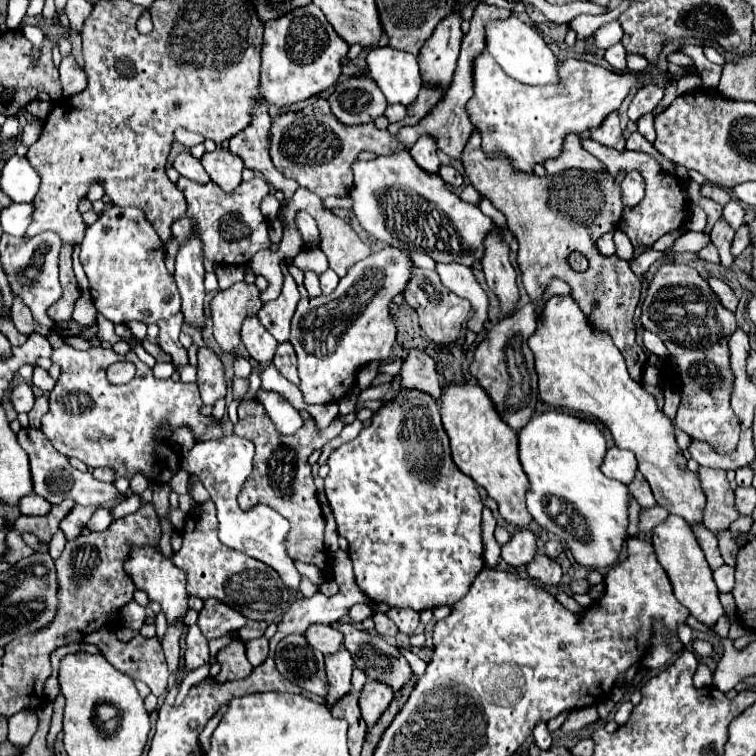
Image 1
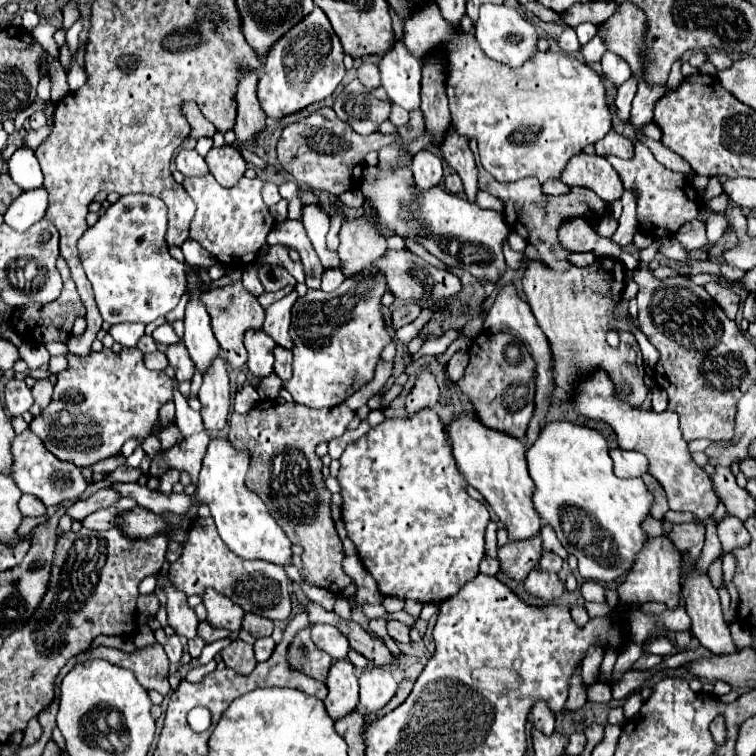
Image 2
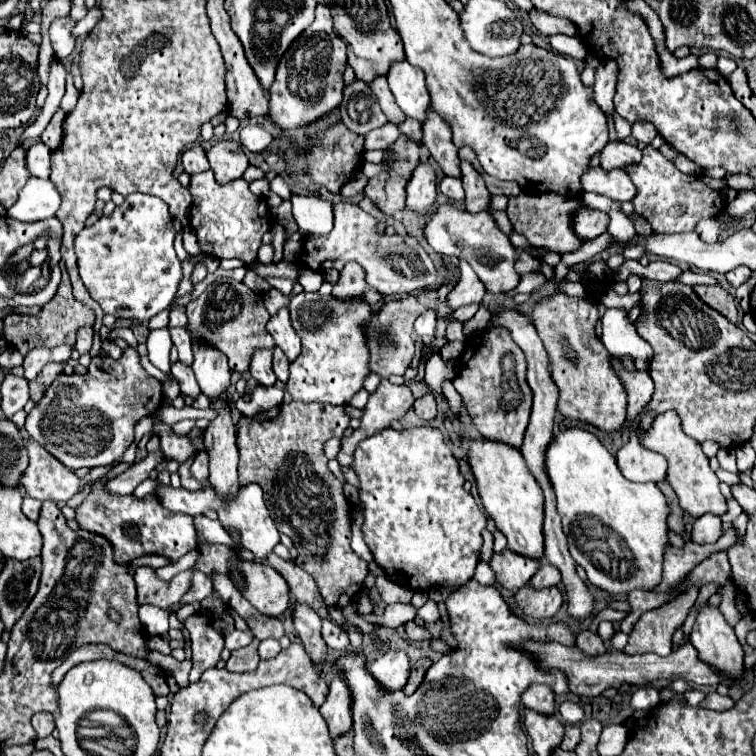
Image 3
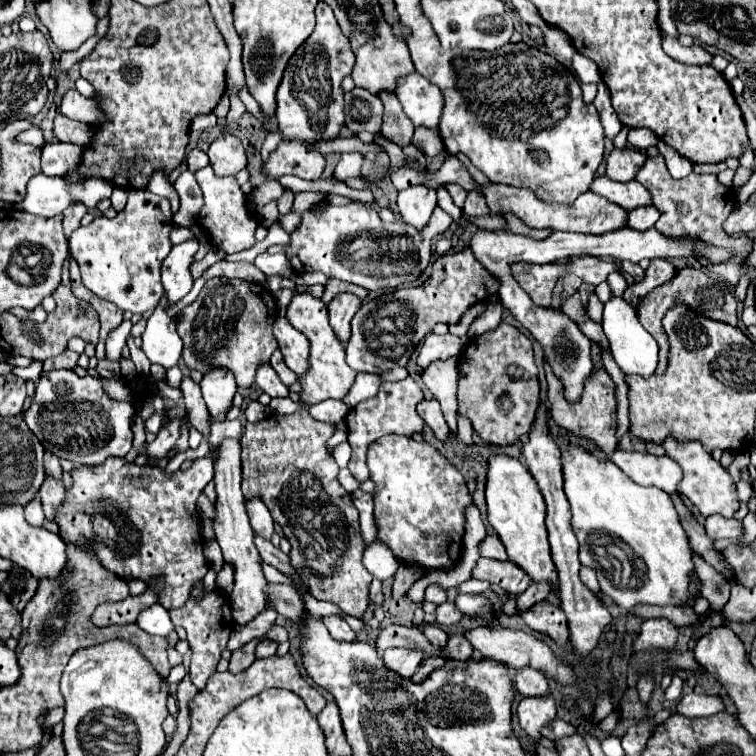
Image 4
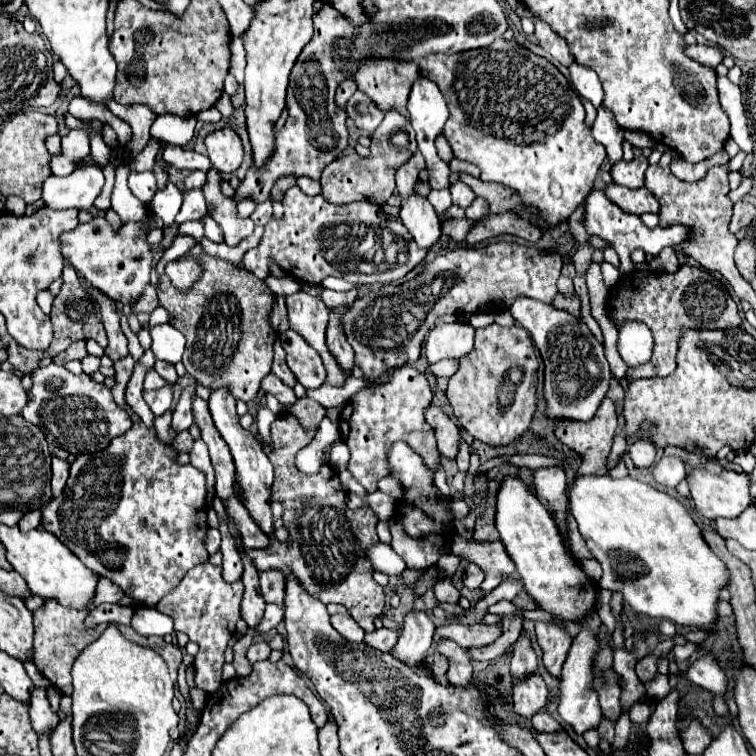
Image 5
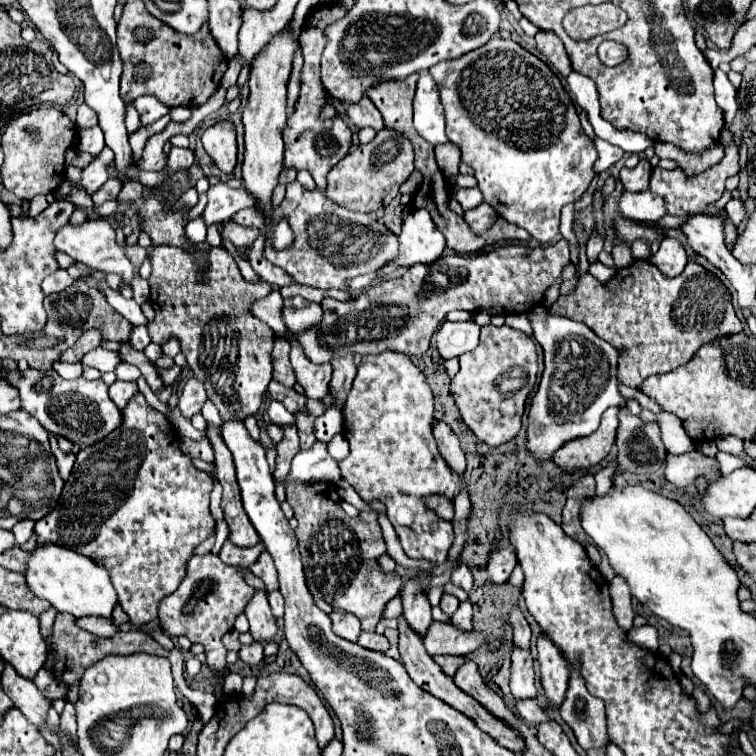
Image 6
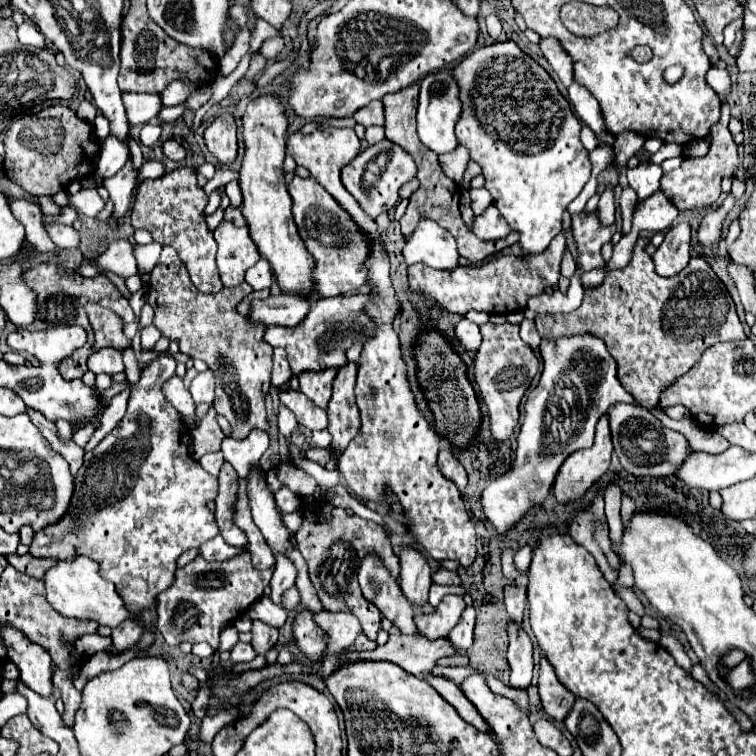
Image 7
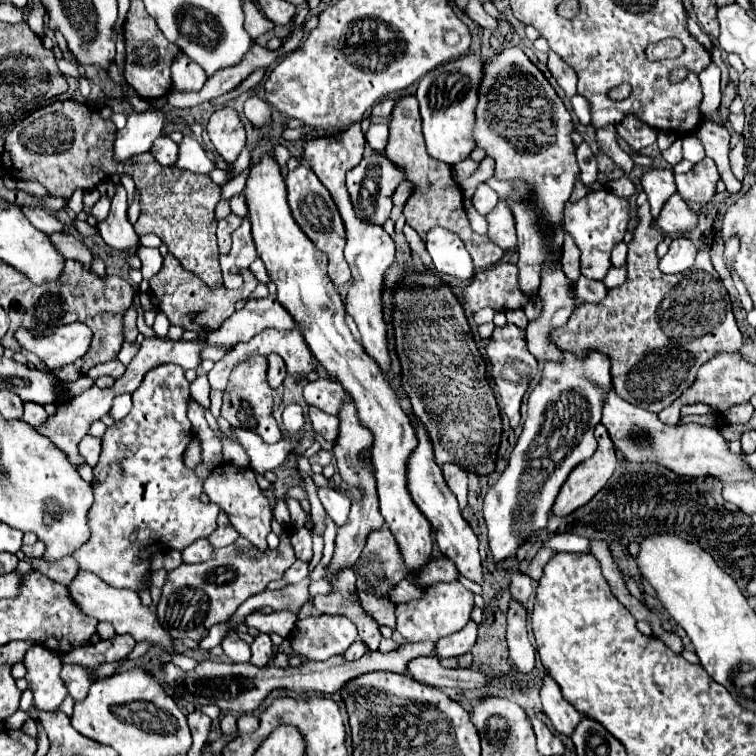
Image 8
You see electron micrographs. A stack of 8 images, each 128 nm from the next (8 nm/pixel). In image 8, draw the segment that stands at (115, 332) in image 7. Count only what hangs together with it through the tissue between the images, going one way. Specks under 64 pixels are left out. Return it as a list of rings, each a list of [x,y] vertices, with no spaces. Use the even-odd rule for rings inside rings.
[[[134,306],[130,310],[124,312],[124,340],[126,342],[134,342],[138,336],[138,328],[136,328],[136,310]]]

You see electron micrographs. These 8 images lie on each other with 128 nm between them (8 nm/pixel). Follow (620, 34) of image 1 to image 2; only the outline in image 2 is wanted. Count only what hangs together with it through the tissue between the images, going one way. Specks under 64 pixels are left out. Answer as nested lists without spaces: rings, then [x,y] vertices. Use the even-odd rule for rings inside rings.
[[[600,32],[586,46],[582,46],[582,54],[584,54],[588,64],[590,62],[598,62],[604,56],[606,50],[608,50],[608,46],[606,46],[606,40],[604,40],[604,36]]]

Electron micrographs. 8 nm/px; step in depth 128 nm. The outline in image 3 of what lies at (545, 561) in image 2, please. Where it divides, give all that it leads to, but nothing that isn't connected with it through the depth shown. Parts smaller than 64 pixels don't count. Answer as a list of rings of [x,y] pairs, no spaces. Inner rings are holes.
[[[544,562],[542,566],[540,566],[540,570],[532,576],[532,580],[530,580],[530,586],[532,588],[546,588],[546,586],[556,586],[556,584],[560,584],[560,580],[562,580],[562,574],[558,572],[558,568],[556,566],[552,566],[552,564],[548,564],[548,562]]]

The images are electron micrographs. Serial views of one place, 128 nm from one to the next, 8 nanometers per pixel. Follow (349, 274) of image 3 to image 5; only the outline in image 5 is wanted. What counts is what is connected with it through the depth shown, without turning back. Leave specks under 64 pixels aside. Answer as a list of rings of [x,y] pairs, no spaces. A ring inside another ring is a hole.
[[[342,304],[342,306],[336,306],[330,310],[330,322],[328,322],[328,330],[326,330],[326,342],[328,342],[328,348],[330,352],[334,354],[334,358],[338,360],[338,364],[350,372],[352,366],[354,366],[354,350],[350,348],[348,340],[346,340],[346,334],[344,334],[344,326],[342,326],[342,318],[344,314],[348,312],[348,304]]]

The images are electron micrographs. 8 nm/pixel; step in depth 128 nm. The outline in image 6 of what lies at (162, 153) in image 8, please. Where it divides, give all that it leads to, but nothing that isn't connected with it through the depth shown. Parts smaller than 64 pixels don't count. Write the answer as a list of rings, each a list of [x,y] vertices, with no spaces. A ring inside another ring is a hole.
[[[170,148],[168,174],[188,170],[194,164],[194,152],[190,148]]]

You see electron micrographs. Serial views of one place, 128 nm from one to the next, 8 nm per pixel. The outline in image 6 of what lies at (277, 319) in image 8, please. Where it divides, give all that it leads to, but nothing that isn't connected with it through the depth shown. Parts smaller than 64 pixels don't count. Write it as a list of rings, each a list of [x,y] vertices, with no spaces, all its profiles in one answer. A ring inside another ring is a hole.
[[[292,296],[292,298],[284,300],[282,316],[284,316],[284,324],[288,326],[290,332],[302,334],[302,332],[308,332],[310,328],[318,328],[324,312],[322,312],[320,304],[308,302],[302,296]]]

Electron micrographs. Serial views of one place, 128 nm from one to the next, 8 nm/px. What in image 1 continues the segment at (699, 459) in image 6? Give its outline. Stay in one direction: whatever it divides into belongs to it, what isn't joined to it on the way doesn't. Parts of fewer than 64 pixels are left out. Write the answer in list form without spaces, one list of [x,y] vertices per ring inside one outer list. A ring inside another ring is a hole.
[[[614,446],[606,450],[600,472],[612,480],[628,484],[636,474],[636,458],[630,450],[620,450]]]

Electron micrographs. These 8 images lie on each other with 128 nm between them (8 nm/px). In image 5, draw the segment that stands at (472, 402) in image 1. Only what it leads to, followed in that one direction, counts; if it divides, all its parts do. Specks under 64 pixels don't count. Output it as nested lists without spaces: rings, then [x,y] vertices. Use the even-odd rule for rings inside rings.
[[[506,474],[496,494],[496,530],[516,564],[516,572],[524,582],[524,590],[534,602],[550,614],[564,620],[578,620],[594,608],[596,584],[580,570],[578,562],[564,548],[564,540],[534,490],[518,476]]]

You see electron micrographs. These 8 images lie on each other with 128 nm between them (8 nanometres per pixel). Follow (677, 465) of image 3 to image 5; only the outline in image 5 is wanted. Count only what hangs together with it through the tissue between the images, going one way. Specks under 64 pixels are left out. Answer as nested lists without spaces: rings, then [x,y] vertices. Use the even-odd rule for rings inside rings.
[[[706,462],[704,468],[692,468],[686,482],[690,486],[690,496],[694,500],[696,510],[708,520],[714,520],[718,516],[734,518],[750,506],[750,480],[748,480],[748,474],[726,470],[716,462]]]

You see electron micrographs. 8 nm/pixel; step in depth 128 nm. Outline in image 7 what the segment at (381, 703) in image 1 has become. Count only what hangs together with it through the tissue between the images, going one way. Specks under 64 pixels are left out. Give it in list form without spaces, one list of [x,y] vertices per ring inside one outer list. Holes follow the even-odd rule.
[[[414,548],[400,552],[400,588],[412,606],[428,604],[428,590],[432,584],[432,572],[428,560]]]

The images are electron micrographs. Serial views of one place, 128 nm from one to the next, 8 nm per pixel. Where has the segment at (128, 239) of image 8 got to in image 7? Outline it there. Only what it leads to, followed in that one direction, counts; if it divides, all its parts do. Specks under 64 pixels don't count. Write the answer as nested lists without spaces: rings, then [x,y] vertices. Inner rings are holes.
[[[128,158],[124,168],[116,176],[112,176],[110,180],[104,182],[104,188],[110,192],[110,198],[114,200],[114,214],[110,216],[110,224],[116,224],[118,218],[124,216],[124,212],[130,204],[132,190],[136,186],[136,176],[138,176],[138,168],[134,168],[132,158]]]

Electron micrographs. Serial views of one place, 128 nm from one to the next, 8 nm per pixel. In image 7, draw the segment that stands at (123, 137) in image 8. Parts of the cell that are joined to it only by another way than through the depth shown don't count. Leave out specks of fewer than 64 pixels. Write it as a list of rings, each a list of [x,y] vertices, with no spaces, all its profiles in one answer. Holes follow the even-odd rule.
[[[108,136],[104,140],[104,144],[100,146],[100,152],[102,152],[102,156],[98,156],[94,176],[100,176],[102,180],[114,176],[130,154],[128,144],[118,144],[118,140],[114,140],[114,136]]]

